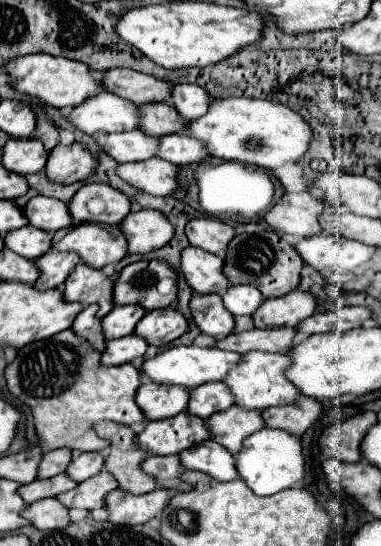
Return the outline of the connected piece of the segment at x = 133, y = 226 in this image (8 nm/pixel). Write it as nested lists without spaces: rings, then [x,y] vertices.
[[[139,210],[131,212],[121,224],[127,240],[129,254],[151,252],[165,246],[175,236],[175,226],[167,220],[163,212]]]

